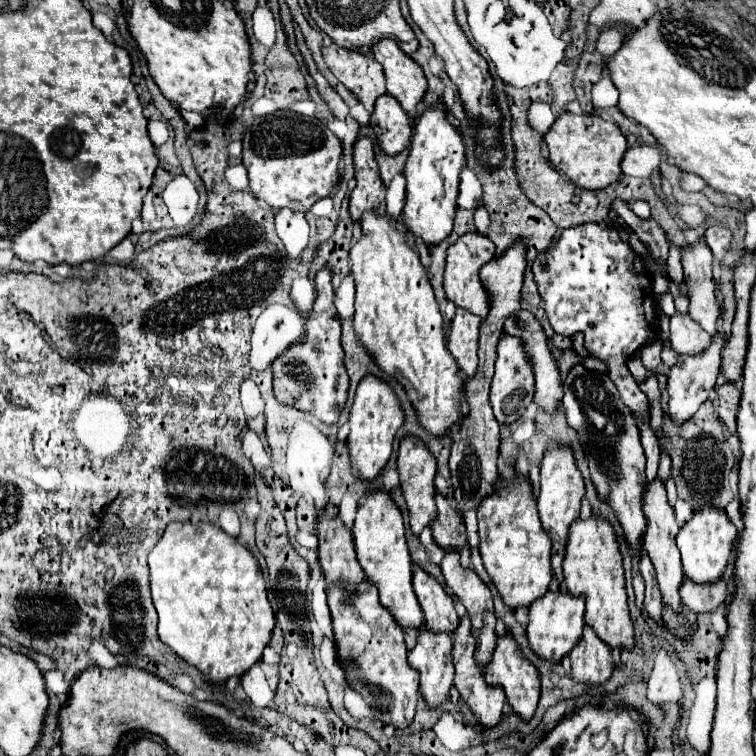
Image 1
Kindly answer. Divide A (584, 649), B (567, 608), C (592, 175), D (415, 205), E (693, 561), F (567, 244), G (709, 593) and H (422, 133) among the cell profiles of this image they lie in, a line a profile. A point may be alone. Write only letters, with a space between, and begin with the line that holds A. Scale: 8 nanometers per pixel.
A
B
C
D H
E
F
G

